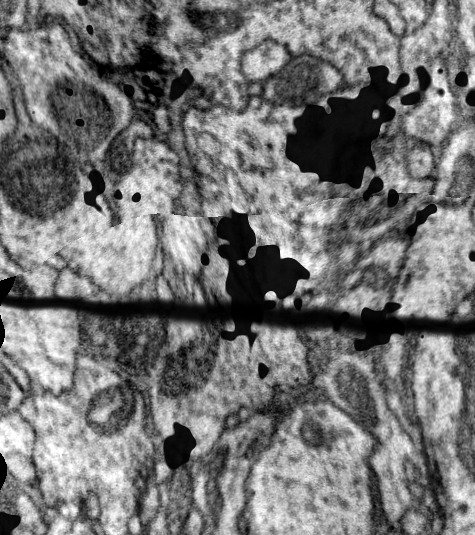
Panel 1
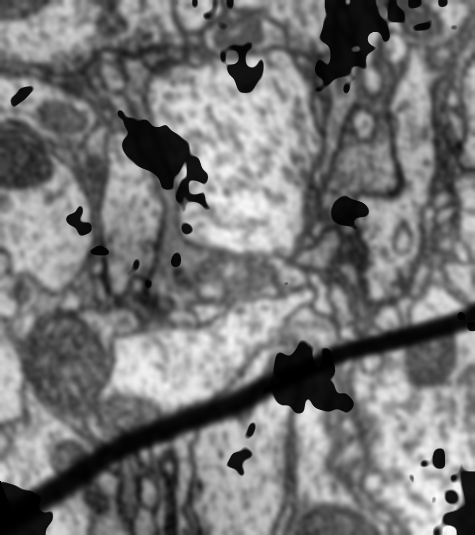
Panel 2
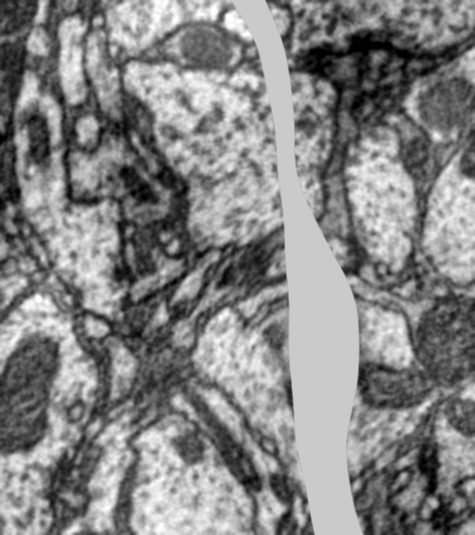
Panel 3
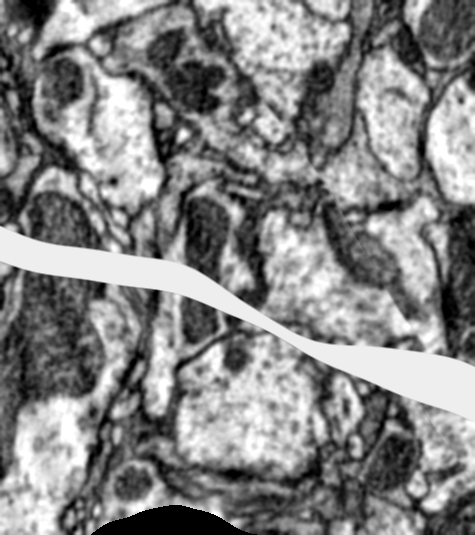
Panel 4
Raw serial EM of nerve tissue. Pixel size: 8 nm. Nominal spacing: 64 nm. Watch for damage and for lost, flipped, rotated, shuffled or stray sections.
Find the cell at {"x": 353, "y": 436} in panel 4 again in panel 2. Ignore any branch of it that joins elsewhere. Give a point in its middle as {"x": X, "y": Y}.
{"x": 149, "y": 496}

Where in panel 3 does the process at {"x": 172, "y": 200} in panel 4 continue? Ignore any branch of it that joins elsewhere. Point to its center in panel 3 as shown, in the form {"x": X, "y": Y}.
{"x": 164, "y": 272}

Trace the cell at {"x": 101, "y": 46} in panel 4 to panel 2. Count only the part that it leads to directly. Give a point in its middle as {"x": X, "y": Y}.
{"x": 364, "y": 124}

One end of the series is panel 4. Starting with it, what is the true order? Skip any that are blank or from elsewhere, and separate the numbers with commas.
4, 1, 3, 2

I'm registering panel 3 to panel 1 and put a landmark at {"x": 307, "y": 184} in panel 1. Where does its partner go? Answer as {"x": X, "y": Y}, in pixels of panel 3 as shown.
{"x": 181, "y": 133}

